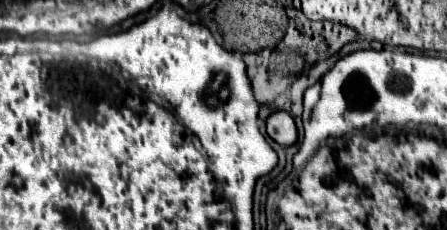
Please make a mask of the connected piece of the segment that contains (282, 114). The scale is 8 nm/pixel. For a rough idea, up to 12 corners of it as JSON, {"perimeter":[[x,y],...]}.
{"perimeter":[[274,111],[266,119],[268,135],[280,145],[298,139],[288,111]]}

